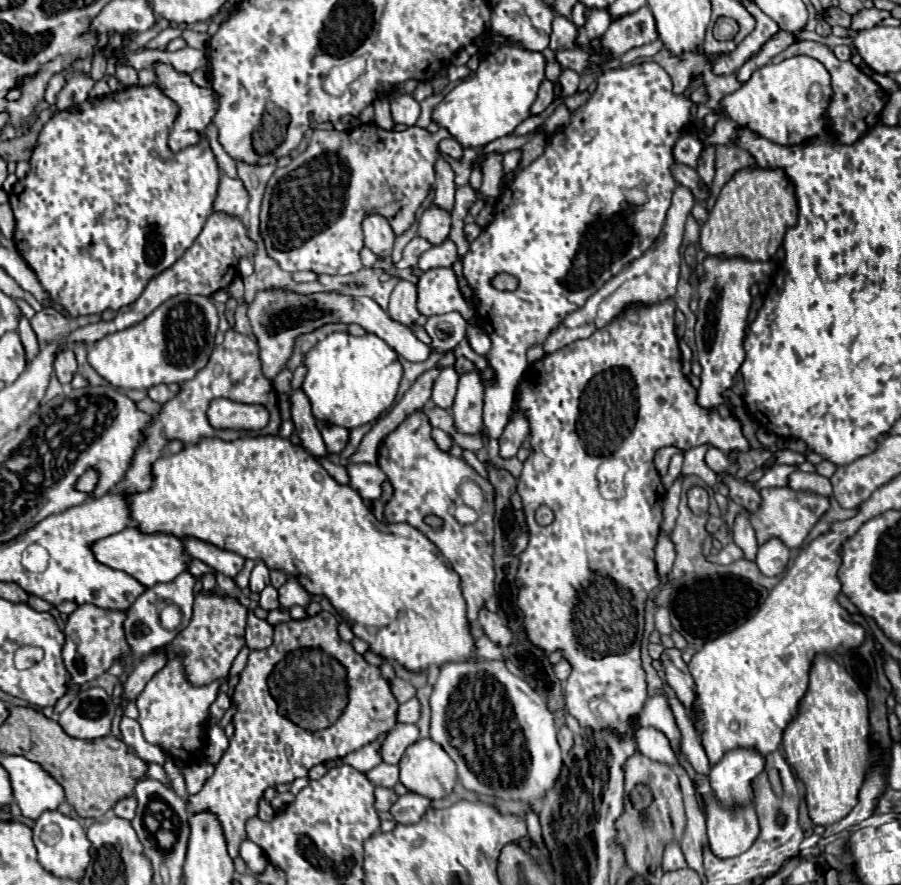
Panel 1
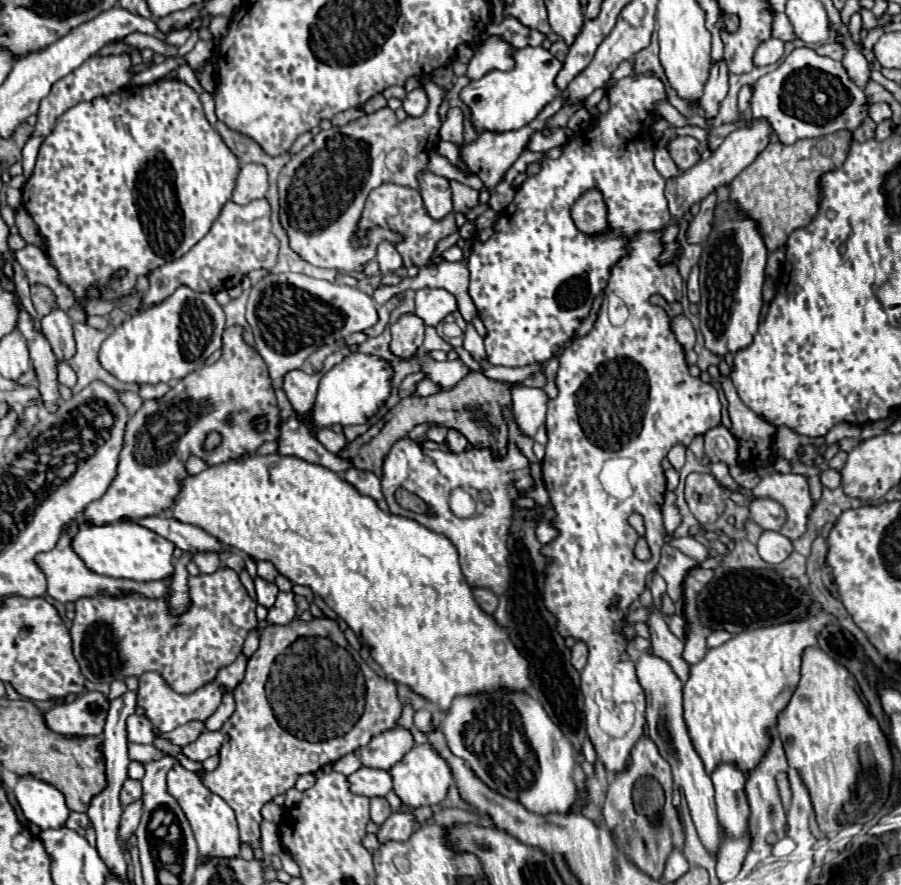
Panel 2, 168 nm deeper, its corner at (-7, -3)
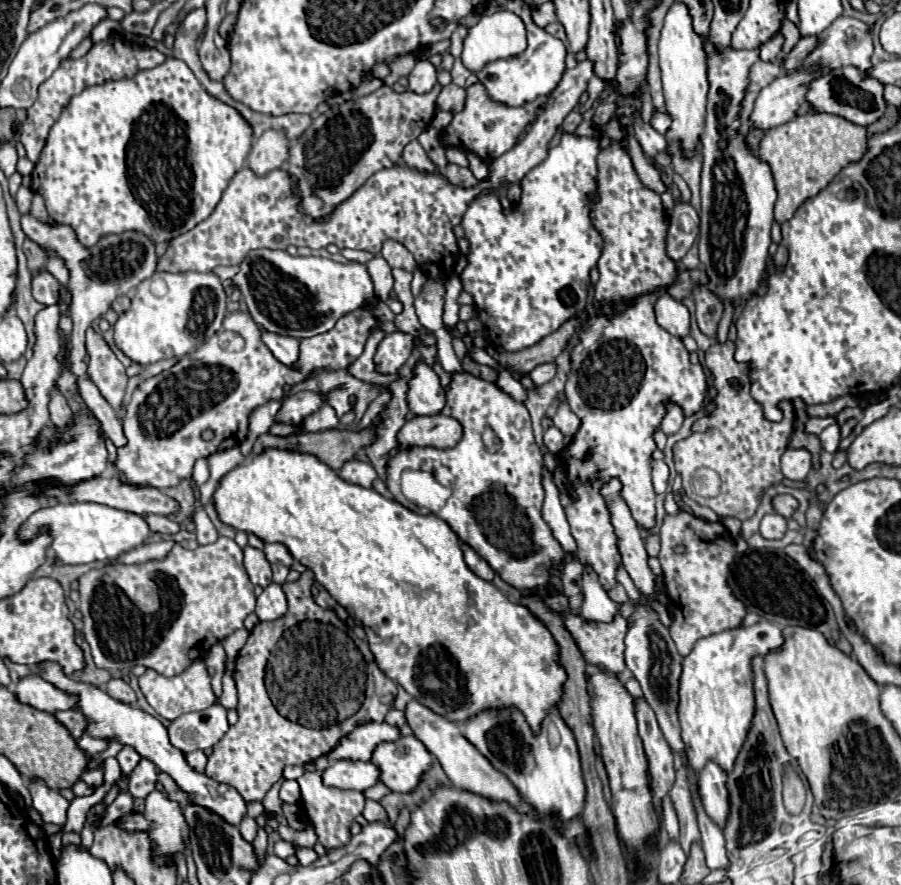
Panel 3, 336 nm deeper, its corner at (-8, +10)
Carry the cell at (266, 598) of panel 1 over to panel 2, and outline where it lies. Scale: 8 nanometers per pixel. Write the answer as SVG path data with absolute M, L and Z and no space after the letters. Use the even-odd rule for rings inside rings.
M255 577L255 593L257 593L257 603L261 603L263 607L271 607L275 603L275 597L279 593L275 583L263 581L261 577Z

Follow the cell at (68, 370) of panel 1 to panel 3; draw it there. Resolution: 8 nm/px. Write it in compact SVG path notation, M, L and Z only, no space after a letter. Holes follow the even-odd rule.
M42 270L38 276L32 278L32 294L34 294L34 300L44 304L44 306L58 304L58 300L60 300L60 284L52 274Z

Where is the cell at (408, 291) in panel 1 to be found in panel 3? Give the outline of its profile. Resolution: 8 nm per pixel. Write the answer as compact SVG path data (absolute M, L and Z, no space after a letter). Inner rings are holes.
M394 330L394 332L386 334L384 340L378 344L378 350L374 356L376 370L382 374L400 370L404 366L404 362L408 360L408 356L412 354L414 344L416 344L414 334L406 334L402 330Z

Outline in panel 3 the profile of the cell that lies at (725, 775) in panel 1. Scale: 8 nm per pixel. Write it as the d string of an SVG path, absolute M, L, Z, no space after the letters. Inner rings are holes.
M708 762L700 772L700 796L704 800L704 810L720 828L726 826L728 814L730 814L730 794L728 794L728 774L716 764Z

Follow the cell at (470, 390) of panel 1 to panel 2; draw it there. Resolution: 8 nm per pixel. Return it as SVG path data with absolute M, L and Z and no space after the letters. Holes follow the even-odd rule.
M449 429L445 445L449 447L449 451L453 451L453 453L461 453L461 451L467 449L467 439L465 439L460 432L454 429Z

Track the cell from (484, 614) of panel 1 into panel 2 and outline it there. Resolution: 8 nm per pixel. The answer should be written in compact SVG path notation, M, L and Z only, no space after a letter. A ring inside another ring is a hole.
M475 587L473 595L475 595L475 601L481 605L481 609L485 613L495 613L495 609L497 609L497 597L495 597L493 591L483 589L483 587Z

